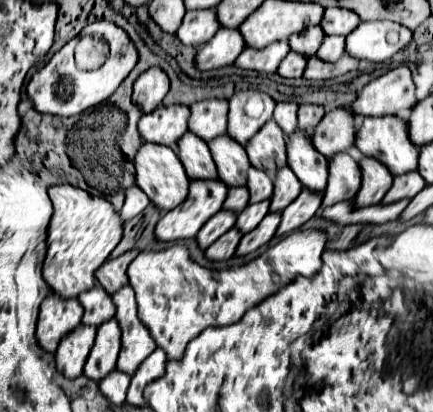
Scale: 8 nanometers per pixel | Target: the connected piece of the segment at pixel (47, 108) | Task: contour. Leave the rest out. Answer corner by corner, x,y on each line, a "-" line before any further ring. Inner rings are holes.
96,21
96,23
90,23
88,27
84,27
76,39
66,43
58,53
52,55
52,59
38,73
34,73
34,77
28,83
28,95
38,111
60,115
60,117
72,117
72,115
78,115
84,109
94,107
94,105
102,103
104,99
108,99
118,89
118,85
128,77
128,73
134,69
136,63
138,63
138,49
136,49
134,41
128,37
128,33
112,21
-
90,31
104,35
104,39
110,45
110,55
108,55
106,63
102,67
98,67
96,71
80,71
74,63
74,45
82,35
86,35

